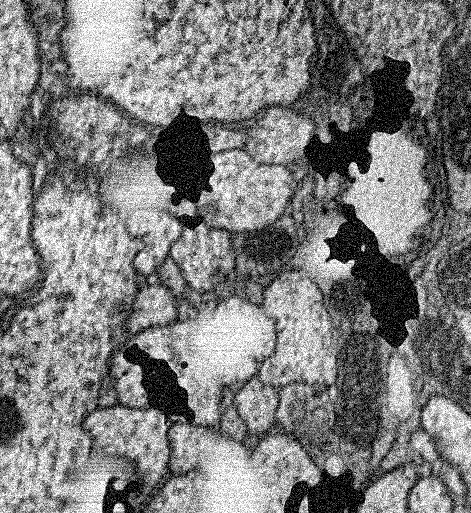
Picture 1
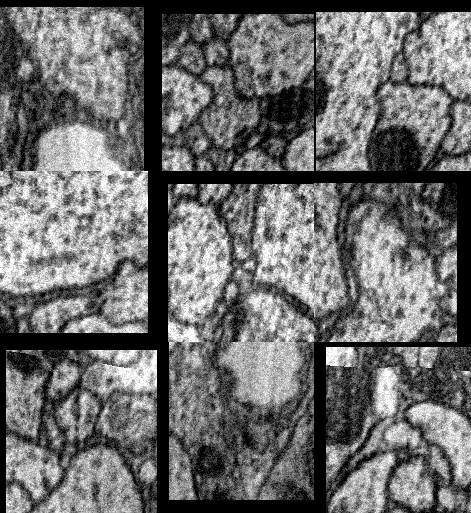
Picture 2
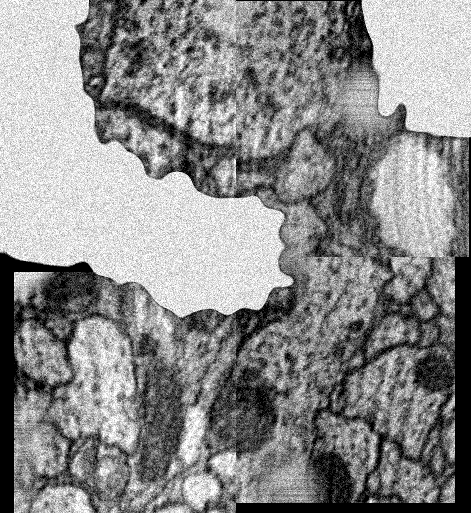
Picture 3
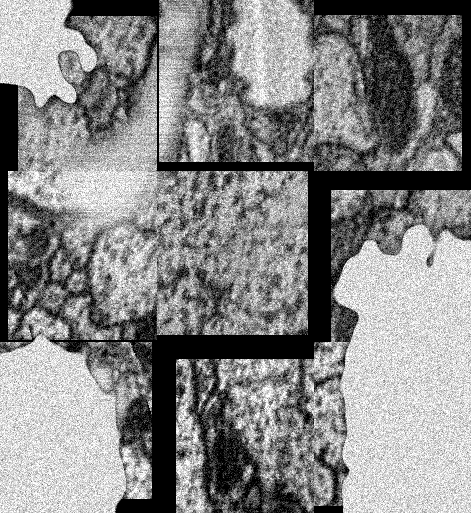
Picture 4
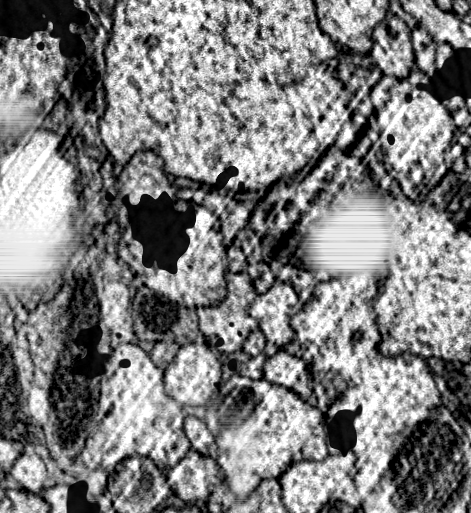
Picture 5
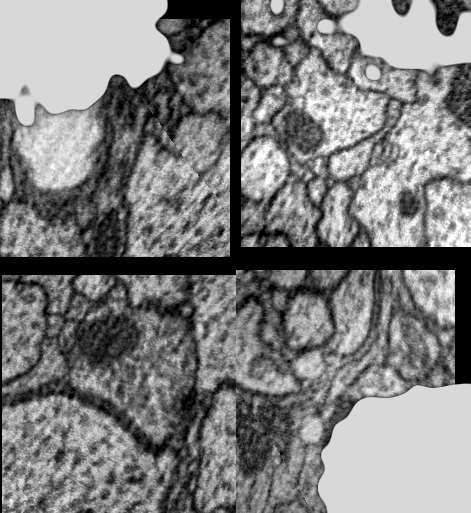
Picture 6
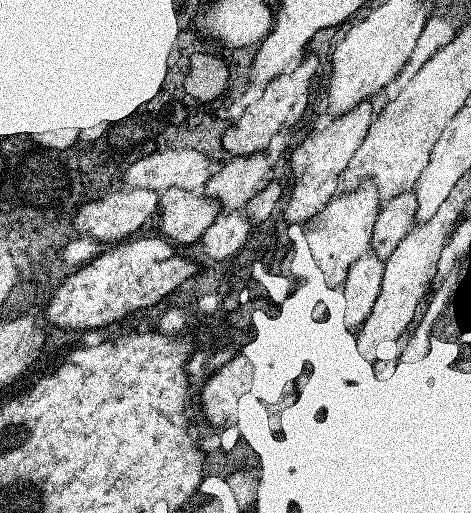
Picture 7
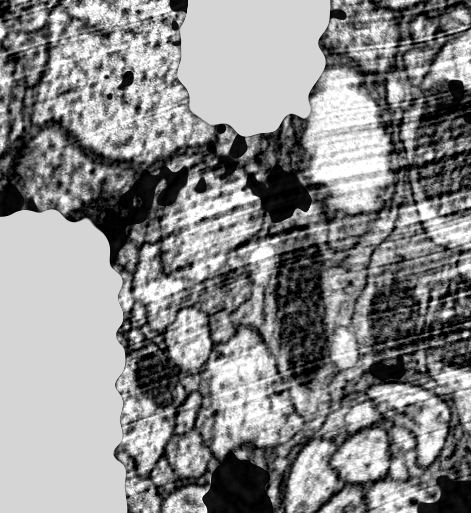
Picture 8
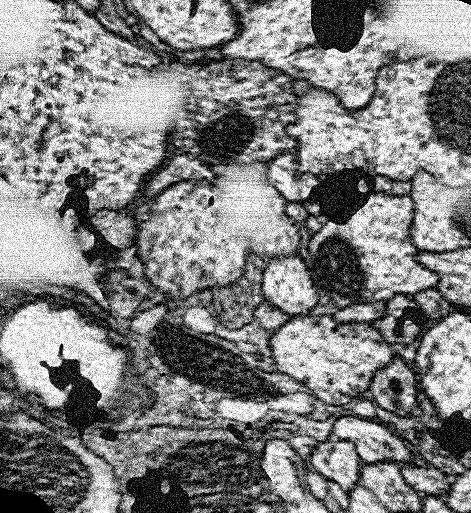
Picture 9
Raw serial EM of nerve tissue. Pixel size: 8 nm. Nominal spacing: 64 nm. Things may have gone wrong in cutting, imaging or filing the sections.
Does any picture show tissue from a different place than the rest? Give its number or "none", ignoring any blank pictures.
7

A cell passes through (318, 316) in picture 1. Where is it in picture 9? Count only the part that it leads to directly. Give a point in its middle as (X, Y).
(331, 359)

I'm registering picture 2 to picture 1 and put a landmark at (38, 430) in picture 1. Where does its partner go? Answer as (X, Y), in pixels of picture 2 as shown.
(332, 101)

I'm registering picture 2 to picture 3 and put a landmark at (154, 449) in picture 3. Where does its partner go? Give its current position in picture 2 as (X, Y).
(345, 403)

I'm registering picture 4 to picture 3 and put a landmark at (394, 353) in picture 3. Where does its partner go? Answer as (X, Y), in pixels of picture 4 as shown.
(325, 382)

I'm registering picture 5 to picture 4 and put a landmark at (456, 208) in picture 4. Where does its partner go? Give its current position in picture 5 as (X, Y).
(335, 351)

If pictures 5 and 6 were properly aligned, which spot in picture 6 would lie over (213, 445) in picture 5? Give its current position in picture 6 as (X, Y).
(284, 101)

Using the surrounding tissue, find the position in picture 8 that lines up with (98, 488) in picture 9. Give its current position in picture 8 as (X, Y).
(448, 227)

